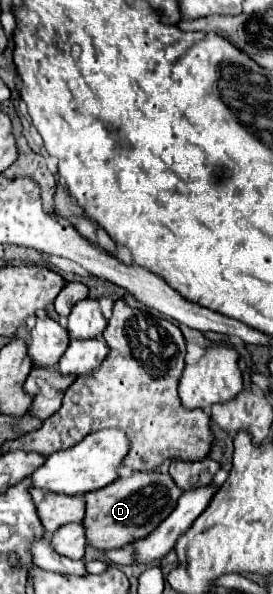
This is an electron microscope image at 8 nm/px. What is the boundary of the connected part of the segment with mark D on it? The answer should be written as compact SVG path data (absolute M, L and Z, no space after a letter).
M156 471L134 473L128 479L116 479L116 483L110 483L106 489L102 487L102 491L90 491L90 495L84 495L86 519L82 521L88 545L102 551L120 549L126 543L148 535L174 511L180 495L182 491L172 477Z

